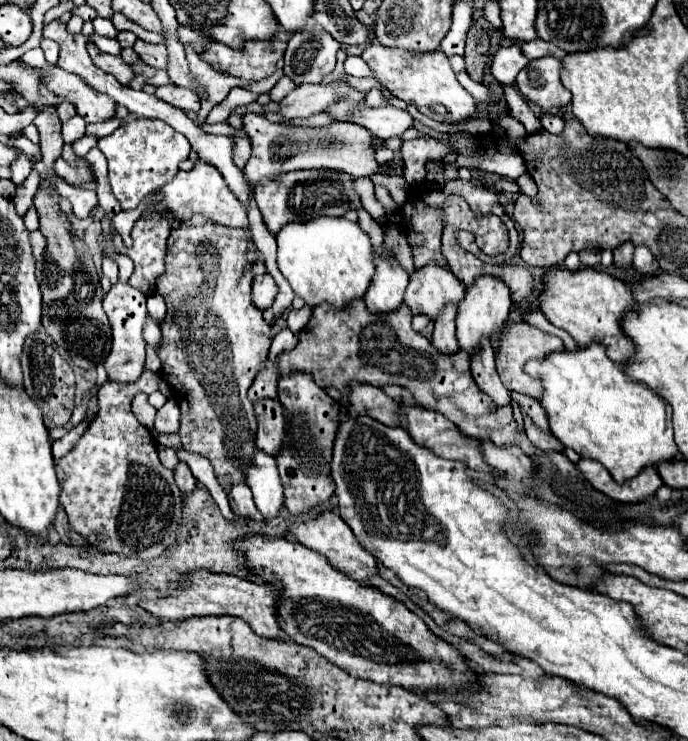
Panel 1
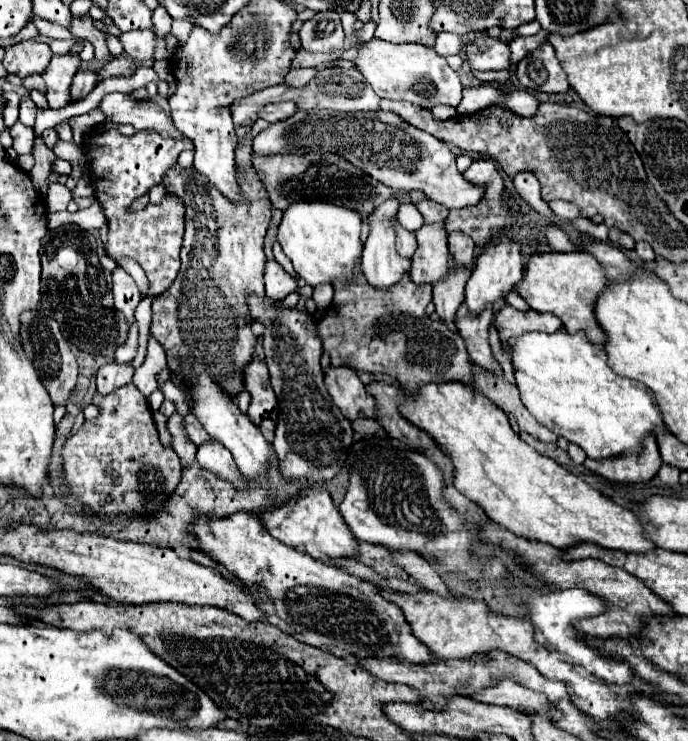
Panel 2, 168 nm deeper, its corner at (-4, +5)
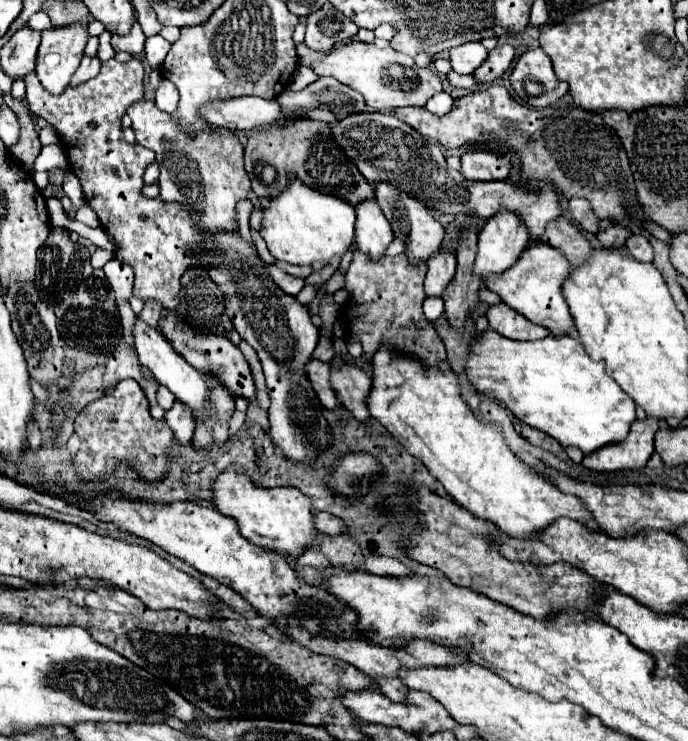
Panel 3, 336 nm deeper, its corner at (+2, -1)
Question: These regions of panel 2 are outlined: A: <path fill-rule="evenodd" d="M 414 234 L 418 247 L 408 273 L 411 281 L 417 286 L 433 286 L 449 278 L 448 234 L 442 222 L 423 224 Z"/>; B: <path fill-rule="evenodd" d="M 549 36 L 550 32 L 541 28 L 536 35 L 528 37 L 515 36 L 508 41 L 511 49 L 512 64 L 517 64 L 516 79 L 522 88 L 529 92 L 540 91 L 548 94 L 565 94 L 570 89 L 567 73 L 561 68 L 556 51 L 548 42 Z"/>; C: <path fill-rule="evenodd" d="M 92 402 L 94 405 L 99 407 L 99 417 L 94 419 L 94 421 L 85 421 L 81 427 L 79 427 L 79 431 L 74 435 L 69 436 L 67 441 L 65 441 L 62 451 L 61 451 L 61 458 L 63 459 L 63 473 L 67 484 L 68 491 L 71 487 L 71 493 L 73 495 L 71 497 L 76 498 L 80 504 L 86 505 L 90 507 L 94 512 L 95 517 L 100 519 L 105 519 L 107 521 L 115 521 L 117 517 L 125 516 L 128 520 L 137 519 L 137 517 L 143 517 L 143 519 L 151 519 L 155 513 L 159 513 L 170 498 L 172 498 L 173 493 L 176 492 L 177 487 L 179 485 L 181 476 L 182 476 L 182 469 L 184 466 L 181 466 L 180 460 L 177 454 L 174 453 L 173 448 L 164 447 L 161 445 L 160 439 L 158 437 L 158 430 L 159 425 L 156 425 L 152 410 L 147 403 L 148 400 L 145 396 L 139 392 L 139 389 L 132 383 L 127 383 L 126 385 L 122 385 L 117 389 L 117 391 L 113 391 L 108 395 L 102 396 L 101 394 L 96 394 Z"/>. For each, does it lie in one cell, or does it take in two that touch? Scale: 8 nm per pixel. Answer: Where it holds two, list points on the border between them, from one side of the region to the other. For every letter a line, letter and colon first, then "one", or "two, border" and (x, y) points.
A: one
B: two, border (547, 42), (545, 41), (534, 50), (531, 50), (516, 63)
C: one

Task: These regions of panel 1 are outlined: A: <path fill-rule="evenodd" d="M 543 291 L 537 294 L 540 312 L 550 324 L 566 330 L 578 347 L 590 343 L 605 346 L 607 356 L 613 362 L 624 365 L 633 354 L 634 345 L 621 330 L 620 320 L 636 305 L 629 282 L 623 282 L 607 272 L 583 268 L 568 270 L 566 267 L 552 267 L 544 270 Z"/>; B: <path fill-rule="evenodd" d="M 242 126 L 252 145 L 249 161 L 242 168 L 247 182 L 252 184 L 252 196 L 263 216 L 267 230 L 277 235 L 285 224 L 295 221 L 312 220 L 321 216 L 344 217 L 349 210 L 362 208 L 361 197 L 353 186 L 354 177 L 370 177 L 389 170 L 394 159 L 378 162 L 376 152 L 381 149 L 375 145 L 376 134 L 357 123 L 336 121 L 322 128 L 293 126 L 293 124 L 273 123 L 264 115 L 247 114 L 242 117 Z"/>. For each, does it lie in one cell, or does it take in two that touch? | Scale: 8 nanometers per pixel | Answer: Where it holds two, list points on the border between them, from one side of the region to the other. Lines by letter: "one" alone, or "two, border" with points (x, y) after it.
A: one
B: two, border (353, 177), (340, 170), (304, 168), (279, 174), (274, 178), (262, 178), (252, 185)

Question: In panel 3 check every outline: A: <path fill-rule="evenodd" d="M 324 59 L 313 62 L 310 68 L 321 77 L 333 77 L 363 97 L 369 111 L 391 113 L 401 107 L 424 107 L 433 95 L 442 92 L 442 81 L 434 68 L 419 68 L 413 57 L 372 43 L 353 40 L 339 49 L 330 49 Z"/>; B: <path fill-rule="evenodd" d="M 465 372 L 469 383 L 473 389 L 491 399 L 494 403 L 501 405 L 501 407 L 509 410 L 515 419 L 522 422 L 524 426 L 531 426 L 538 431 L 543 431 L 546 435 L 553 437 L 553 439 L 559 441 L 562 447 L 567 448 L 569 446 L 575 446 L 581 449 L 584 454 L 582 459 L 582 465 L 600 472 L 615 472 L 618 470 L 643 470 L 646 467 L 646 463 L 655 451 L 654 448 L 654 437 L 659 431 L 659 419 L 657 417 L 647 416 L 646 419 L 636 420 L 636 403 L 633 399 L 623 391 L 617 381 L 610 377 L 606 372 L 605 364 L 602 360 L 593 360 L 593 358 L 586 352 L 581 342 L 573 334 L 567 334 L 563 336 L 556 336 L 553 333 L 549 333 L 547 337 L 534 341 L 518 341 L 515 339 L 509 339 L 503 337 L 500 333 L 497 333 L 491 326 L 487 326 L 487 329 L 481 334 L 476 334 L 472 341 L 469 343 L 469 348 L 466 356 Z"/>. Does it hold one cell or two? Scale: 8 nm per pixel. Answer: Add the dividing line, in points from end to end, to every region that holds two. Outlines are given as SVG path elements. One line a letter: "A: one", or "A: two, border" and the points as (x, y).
A: one
B: two, border (636, 420), (629, 426), (622, 439), (584, 455)

